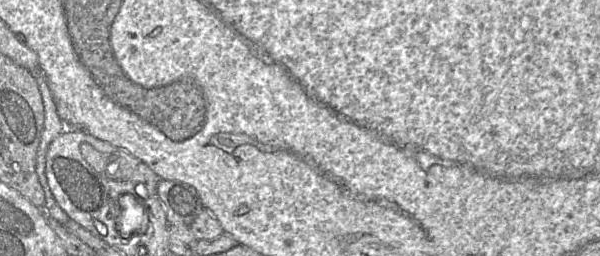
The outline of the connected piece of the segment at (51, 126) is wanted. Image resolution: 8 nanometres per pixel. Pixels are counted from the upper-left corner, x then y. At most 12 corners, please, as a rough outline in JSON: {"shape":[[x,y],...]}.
{"shape":[[52,96],[44,104],[44,129],[37,152],[42,187],[49,187],[46,152],[66,128]]}

